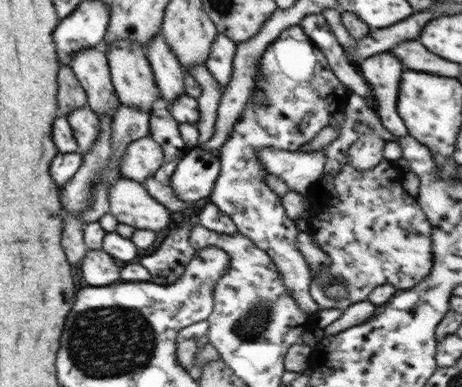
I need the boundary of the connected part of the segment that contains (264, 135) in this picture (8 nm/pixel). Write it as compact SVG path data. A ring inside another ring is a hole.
M300 25L286 28L267 45L256 70L259 77L255 81L254 93L218 152L220 173L208 200L231 218L240 234L271 256L277 271L281 272L285 288L299 308L314 314L320 311L320 306L309 292L312 274L297 244L301 232L296 221L287 218L281 197L267 186L266 168L259 160L258 150L270 146L277 150L299 151L303 144L311 142L324 126L330 124L332 115L346 105L350 94L348 87L331 70L325 55Z

